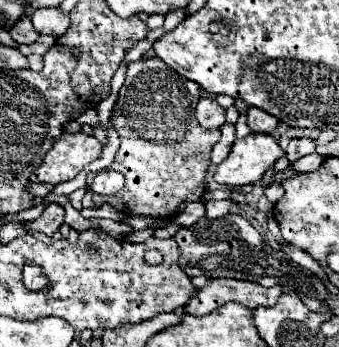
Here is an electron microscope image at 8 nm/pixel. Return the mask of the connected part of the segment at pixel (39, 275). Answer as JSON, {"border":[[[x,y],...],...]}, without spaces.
{"border":[[[27,260],[25,262],[22,275],[25,288],[29,288],[31,292],[41,292],[41,290],[49,288],[49,278],[44,270],[33,261]]]}

